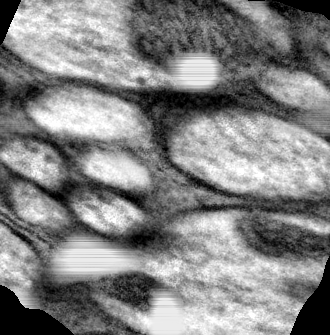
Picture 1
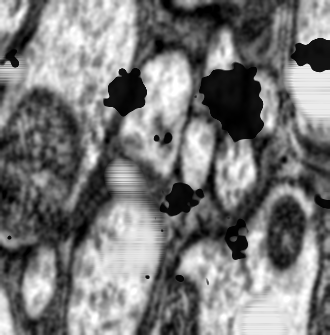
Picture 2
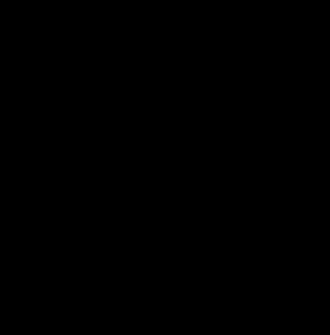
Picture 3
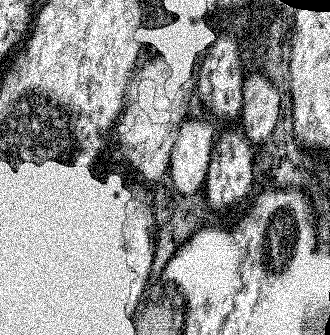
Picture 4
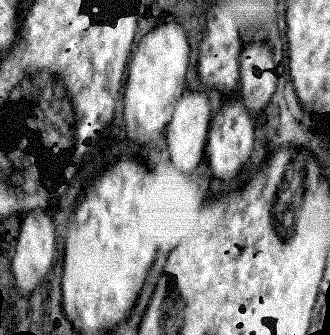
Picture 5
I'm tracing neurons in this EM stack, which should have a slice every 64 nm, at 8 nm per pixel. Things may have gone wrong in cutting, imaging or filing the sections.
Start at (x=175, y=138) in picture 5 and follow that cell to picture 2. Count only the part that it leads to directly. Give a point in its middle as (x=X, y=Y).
(x=198, y=144)

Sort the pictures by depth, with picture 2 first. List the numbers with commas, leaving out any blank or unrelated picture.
2, 4, 1, 5

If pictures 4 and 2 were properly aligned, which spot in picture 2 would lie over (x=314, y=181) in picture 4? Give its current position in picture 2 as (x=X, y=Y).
(x=318, y=164)

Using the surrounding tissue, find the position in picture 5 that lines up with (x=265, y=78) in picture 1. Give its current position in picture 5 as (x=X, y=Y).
(x=40, y=227)

